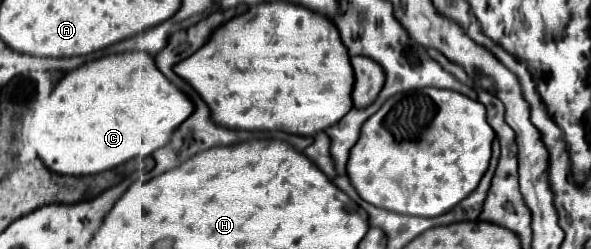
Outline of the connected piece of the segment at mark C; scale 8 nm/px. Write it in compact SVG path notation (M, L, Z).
M141 51L107 55L67 73L53 93L23 117L21 139L31 143L41 163L59 175L95 175L113 169L131 157L149 157L159 147L167 145L173 131L193 113L193 103L167 81L155 67L151 55Z

